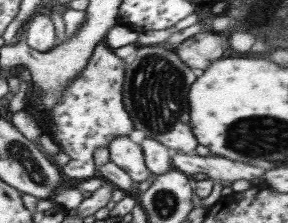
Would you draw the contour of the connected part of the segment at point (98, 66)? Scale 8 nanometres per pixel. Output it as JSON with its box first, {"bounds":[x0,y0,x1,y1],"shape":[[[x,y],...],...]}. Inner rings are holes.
{"bounds":[47,40,132,181],"shape":[[[104,40],[98,41],[86,68],[61,92],[59,103],[47,116],[50,135],[71,158],[66,166],[61,167],[70,178],[81,181],[94,178],[96,148],[107,147],[113,138],[128,136],[132,132],[132,121],[122,104],[122,76],[125,76],[126,68],[127,62],[112,54]]]}

